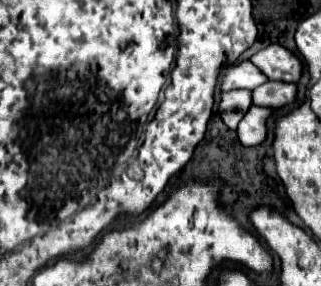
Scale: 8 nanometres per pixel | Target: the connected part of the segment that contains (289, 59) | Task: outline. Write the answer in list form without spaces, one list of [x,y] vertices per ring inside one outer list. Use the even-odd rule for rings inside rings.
[[[269,44],[249,58],[269,80],[297,82],[301,78],[301,60],[281,44]]]

